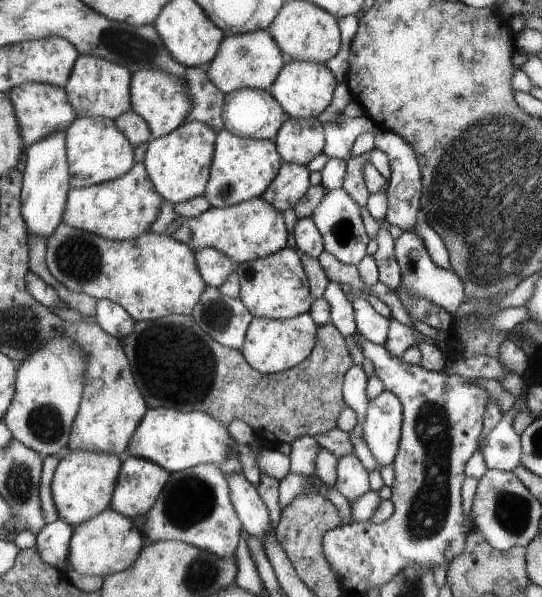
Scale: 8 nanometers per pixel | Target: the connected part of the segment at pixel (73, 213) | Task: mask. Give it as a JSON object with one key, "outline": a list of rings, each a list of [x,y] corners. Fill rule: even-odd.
{"outline":[[[140,161],[120,178],[88,187],[71,188],[62,222],[108,240],[134,240],[148,233],[148,228],[158,218],[160,206],[164,201],[152,184],[144,161]]]}

